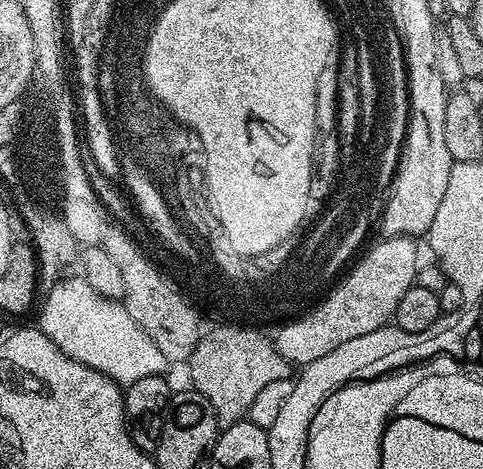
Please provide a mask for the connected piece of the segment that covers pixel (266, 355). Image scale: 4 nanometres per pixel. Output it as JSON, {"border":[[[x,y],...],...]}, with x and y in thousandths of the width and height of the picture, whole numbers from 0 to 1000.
{"border":[[[476,693],[427,704],[387,768],[391,808],[414,849],[437,864],[451,904],[476,910],[513,887],[520,855],[561,812],[600,806],[602,778],[578,753],[571,729],[530,695]]]}

